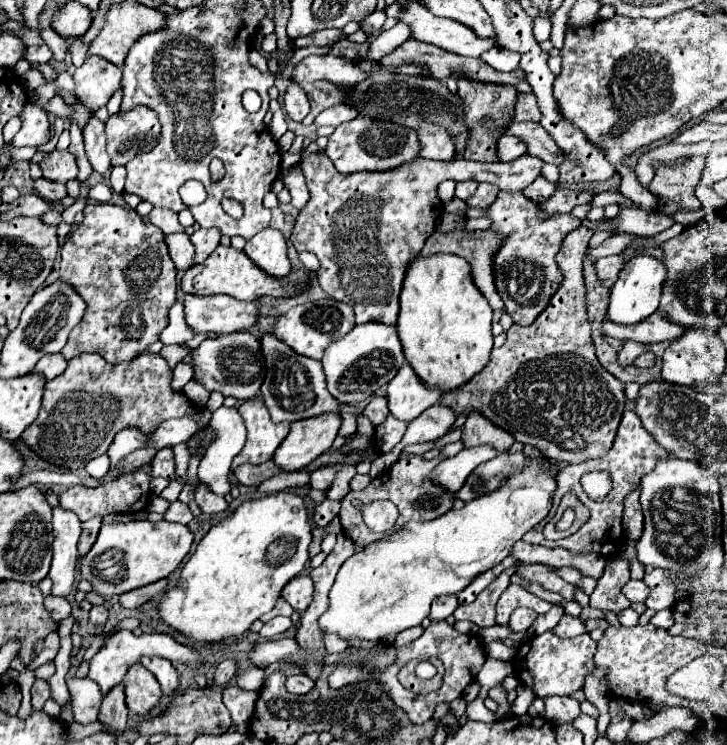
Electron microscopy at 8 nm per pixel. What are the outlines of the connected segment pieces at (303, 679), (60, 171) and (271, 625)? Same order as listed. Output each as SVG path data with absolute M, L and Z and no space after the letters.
M295 674L295 676L287 676L287 682L285 682L285 688L291 692L291 694L307 694L311 688L313 688L313 680L307 678L305 674Z
M53 150L39 162L39 168L43 172L43 178L53 182L69 182L77 176L75 156L67 150Z
M277 616L273 620L269 620L267 624L263 624L263 628L259 630L259 636L261 638L273 638L285 630L291 628L291 618L285 618L285 616Z

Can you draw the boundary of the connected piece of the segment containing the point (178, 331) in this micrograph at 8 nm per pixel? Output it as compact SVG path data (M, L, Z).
M177 300L169 311L169 326L161 332L159 340L163 344L181 344L185 340L191 340L193 334L189 334L189 330L185 330L184 307L181 300Z

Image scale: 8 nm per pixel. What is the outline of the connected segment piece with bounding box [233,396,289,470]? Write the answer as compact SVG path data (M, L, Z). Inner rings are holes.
M257 396L253 400L245 400L239 406L239 414L247 428L247 442L245 442L241 454L237 454L237 458L233 462L233 470L243 462L263 464L263 462L271 460L277 446L289 434L289 422L275 424L271 420L261 396Z

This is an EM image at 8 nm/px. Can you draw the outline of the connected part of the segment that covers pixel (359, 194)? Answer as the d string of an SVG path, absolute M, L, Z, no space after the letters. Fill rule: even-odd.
M325 152L309 154L299 162L309 186L309 202L299 210L295 218L295 228L291 234L291 244L297 252L313 252L321 260L321 270L317 272L321 288L335 300L353 306L355 322L383 322L395 326L399 314L399 294L405 280L407 266L413 258L421 252L425 240L435 232L437 218L441 216L441 200L437 200L437 186L443 180L461 182L469 179L477 182L491 182L503 192L519 192L529 186L541 174L541 160L529 154L513 162L469 162L469 160L451 160L451 162L437 162L417 158L409 164L397 166L385 172L357 172L357 174L339 174L333 162L325 156Z

